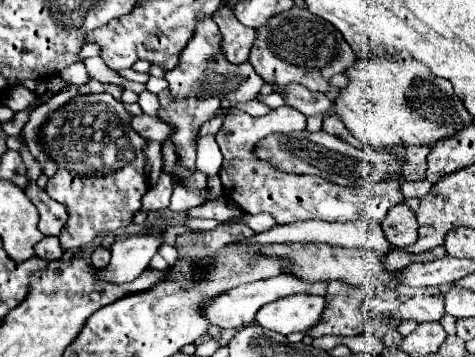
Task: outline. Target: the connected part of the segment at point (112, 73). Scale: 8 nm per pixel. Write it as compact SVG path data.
M92 56L92 58L86 58L84 60L88 72L90 72L90 78L96 78L100 82L112 82L112 84L118 84L122 86L124 90L132 90L136 94L144 92L144 84L138 84L138 82L132 82L132 80L126 80L124 76L120 76L116 70L110 70L104 60L100 60L100 56Z

